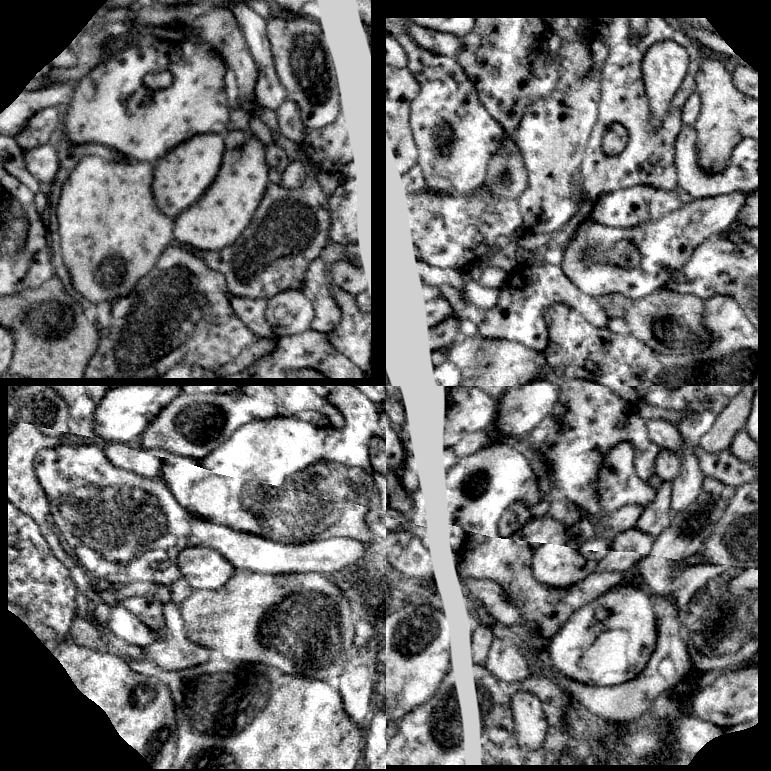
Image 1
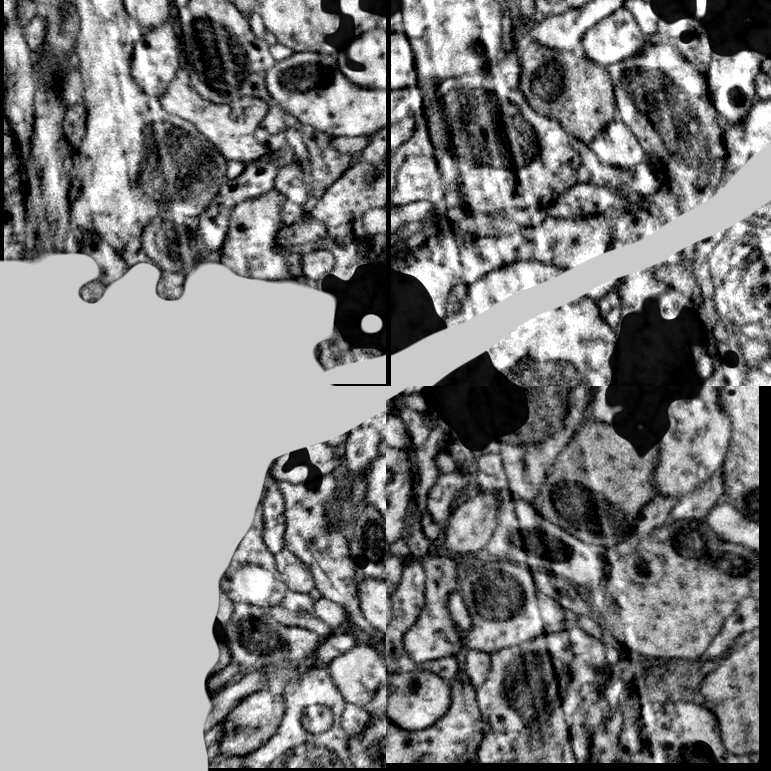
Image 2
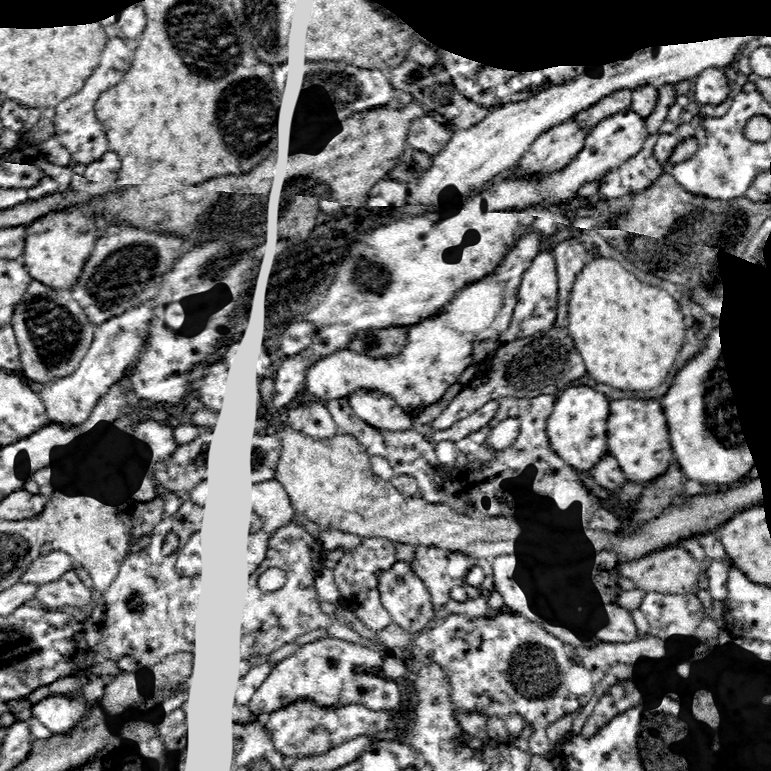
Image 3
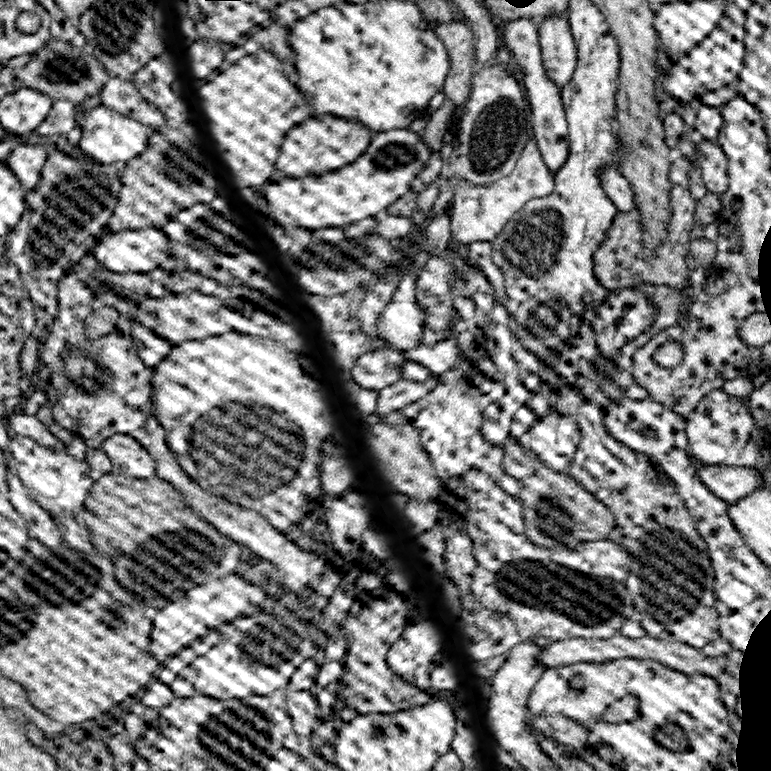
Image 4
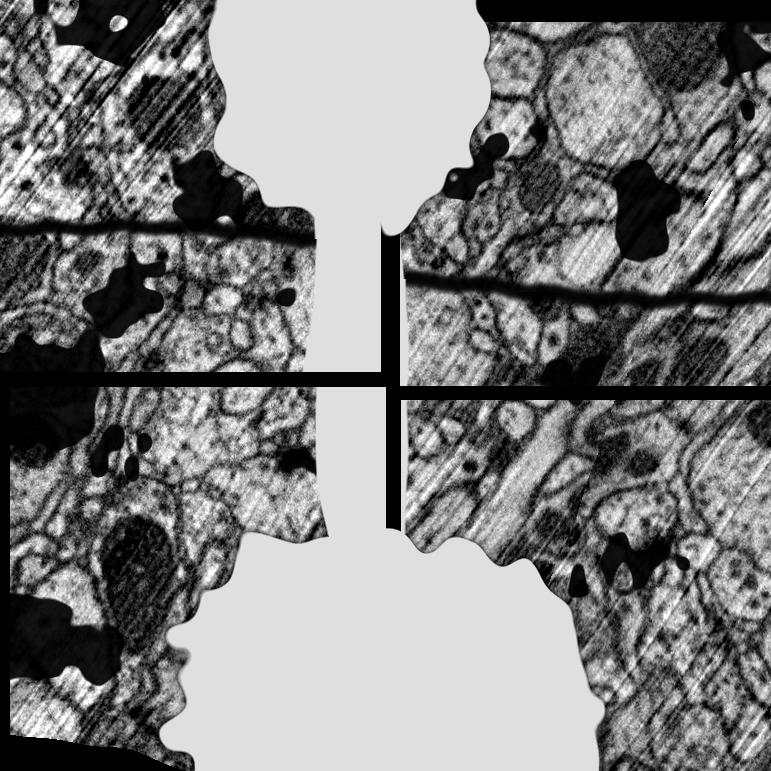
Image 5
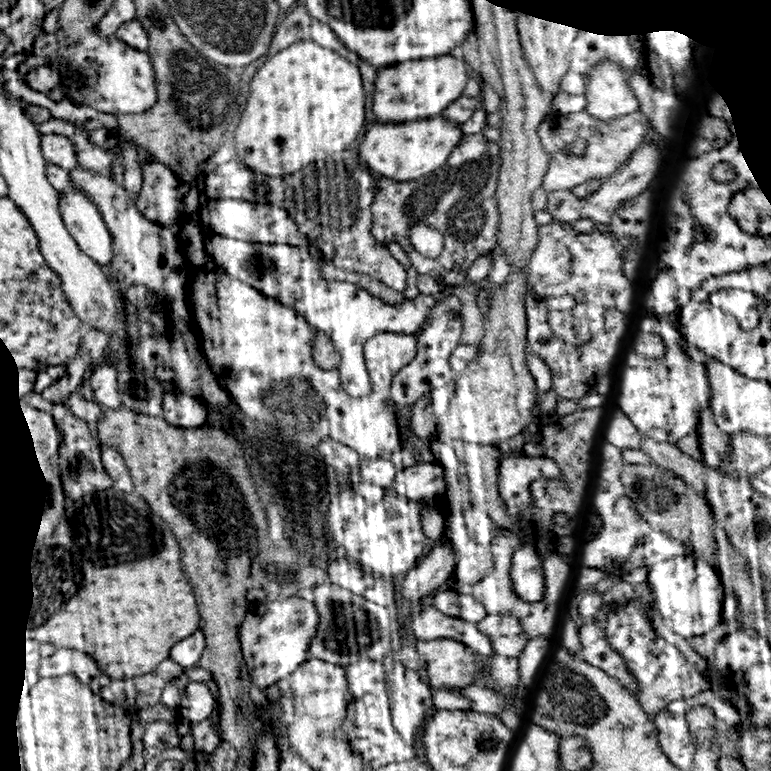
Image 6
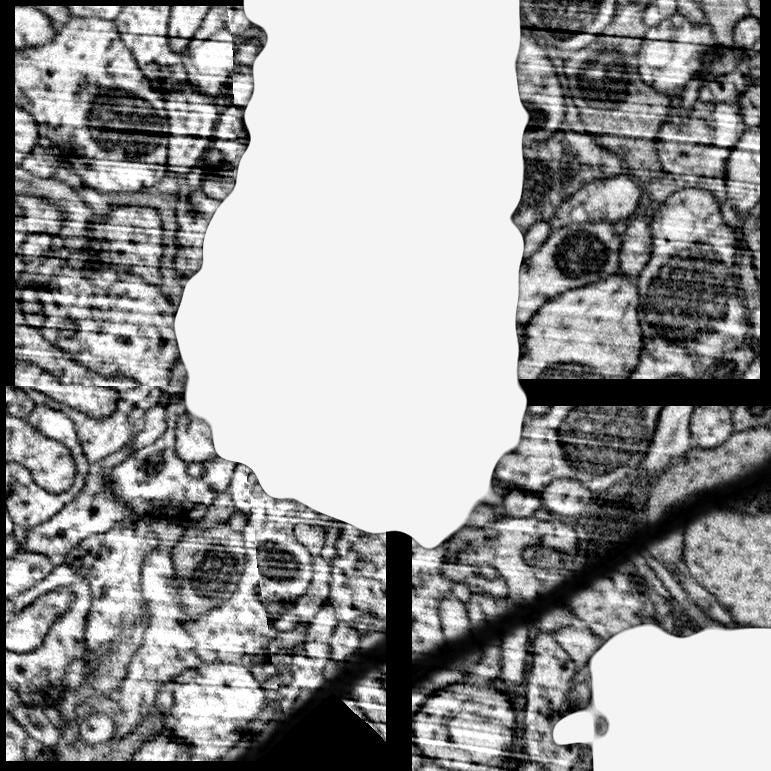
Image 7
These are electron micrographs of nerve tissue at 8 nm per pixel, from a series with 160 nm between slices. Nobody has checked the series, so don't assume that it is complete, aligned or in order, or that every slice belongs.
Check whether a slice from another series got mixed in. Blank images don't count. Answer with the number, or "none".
none

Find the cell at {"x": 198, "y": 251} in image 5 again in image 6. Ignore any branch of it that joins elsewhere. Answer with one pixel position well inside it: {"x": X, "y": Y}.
{"x": 574, "y": 368}

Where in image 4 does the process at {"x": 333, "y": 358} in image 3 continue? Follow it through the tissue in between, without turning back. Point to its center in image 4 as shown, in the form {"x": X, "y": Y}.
{"x": 187, "y": 317}

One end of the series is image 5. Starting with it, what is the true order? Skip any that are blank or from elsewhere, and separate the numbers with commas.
5, 3, 6, 7, 1, 4, 2

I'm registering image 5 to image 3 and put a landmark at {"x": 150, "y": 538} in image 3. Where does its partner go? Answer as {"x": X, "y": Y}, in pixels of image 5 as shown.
{"x": 261, "y": 442}

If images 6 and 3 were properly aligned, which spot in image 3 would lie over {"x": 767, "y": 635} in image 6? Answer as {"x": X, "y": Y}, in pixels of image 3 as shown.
{"x": 23, "y": 770}

